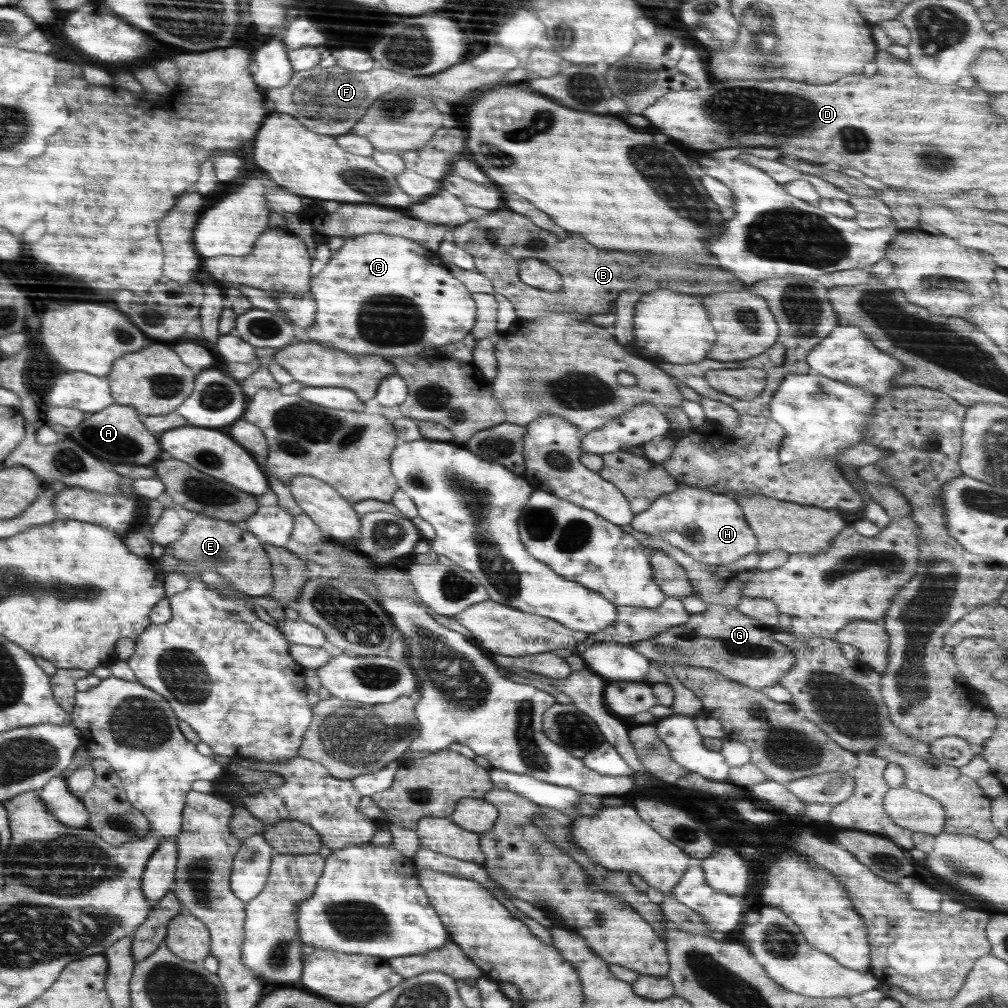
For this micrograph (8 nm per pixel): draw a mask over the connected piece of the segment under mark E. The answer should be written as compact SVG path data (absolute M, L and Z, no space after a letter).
M197 513L178 539L168 540L164 549L172 556L202 571L218 572L226 582L249 596L267 596L272 592L271 564L263 544L249 532L231 522Z

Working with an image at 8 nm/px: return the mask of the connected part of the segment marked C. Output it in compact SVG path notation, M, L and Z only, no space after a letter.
M366 233L357 237L350 237L346 240L346 244L340 247L335 254L331 256L330 261L326 264L325 268L316 276L316 278L312 278L312 282L310 282L309 292L316 299L317 311L316 317L314 317L314 325L305 329L305 334L307 335L308 341L296 341L296 342L313 342L314 344L322 344L324 348L334 348L334 350L344 350L348 356L378 356L378 357L404 357L404 356L418 356L428 350L434 350L435 348L446 347L448 344L458 343L460 340L464 340L468 334L471 334L472 324L474 324L474 320L476 320L476 304L474 304L474 300L470 298L470 292L464 288L464 284L460 284L460 280L456 280L448 270L446 270L445 266L442 266L443 262L440 262L439 256L436 256L432 250L426 250L426 248L422 248L420 244L416 244L416 242L412 242L412 240L406 240L406 238L402 238L402 236L392 236L384 233Z

